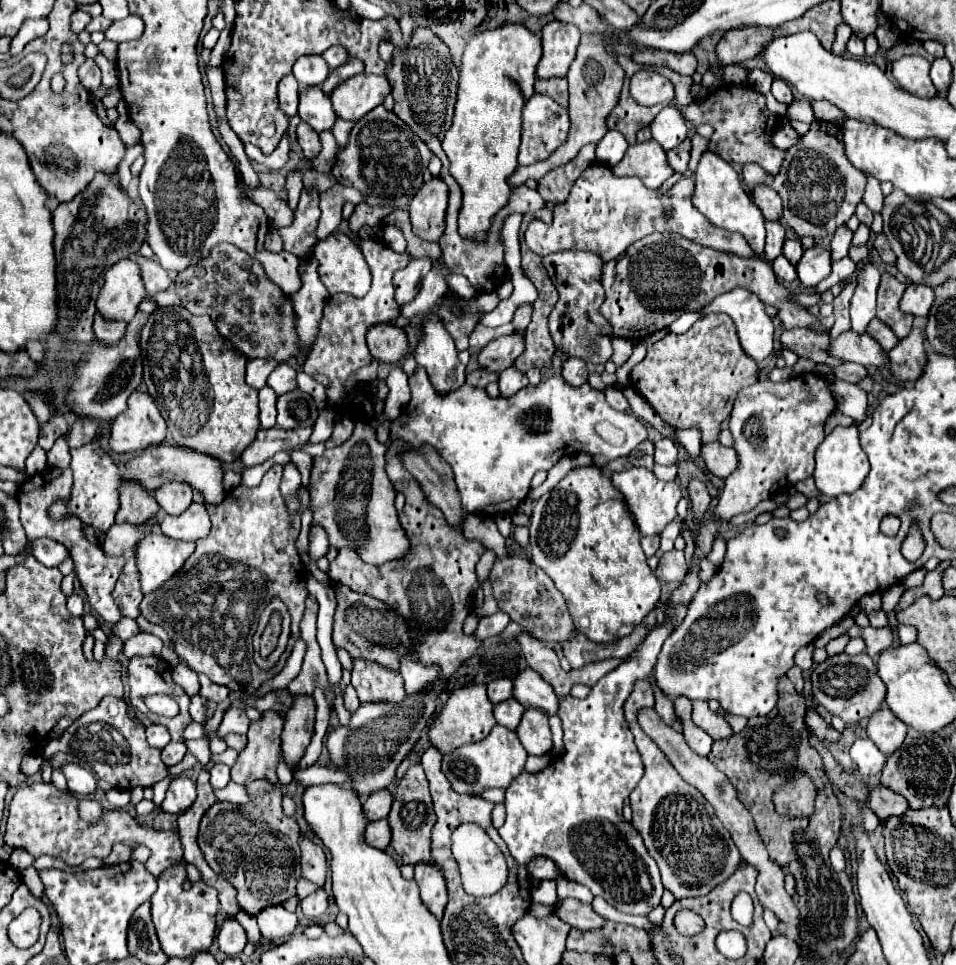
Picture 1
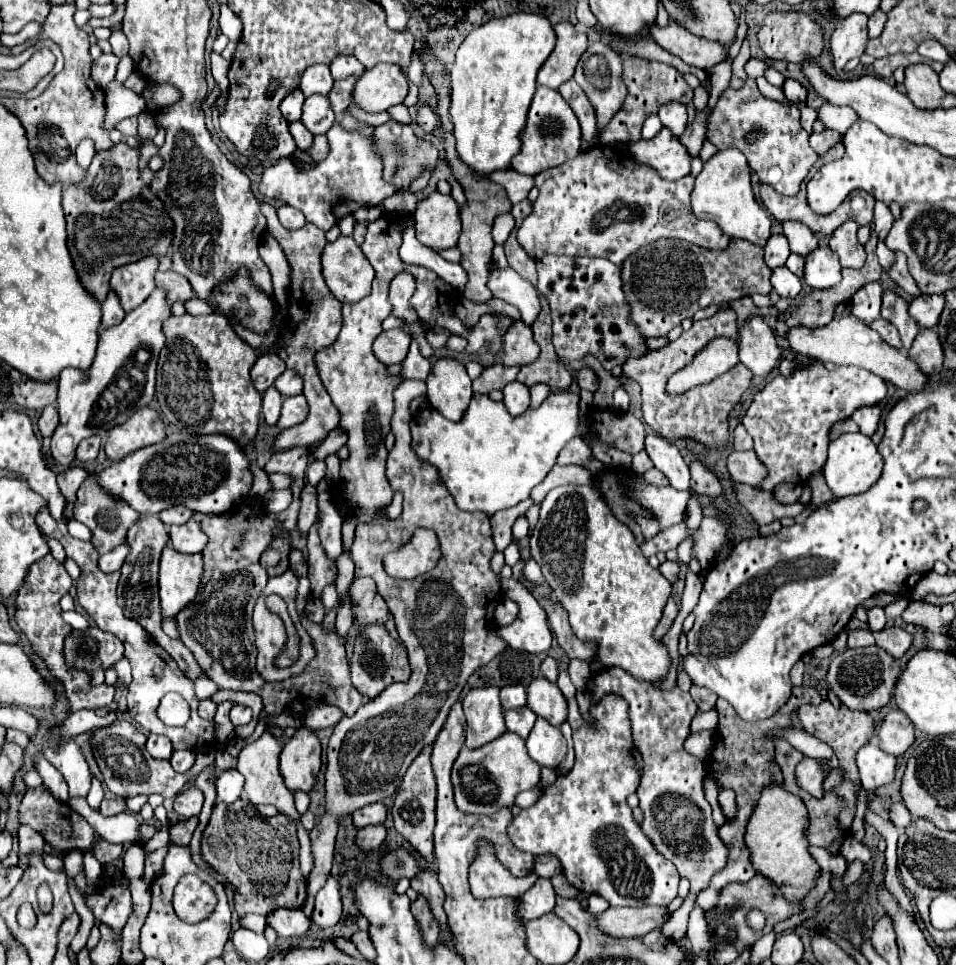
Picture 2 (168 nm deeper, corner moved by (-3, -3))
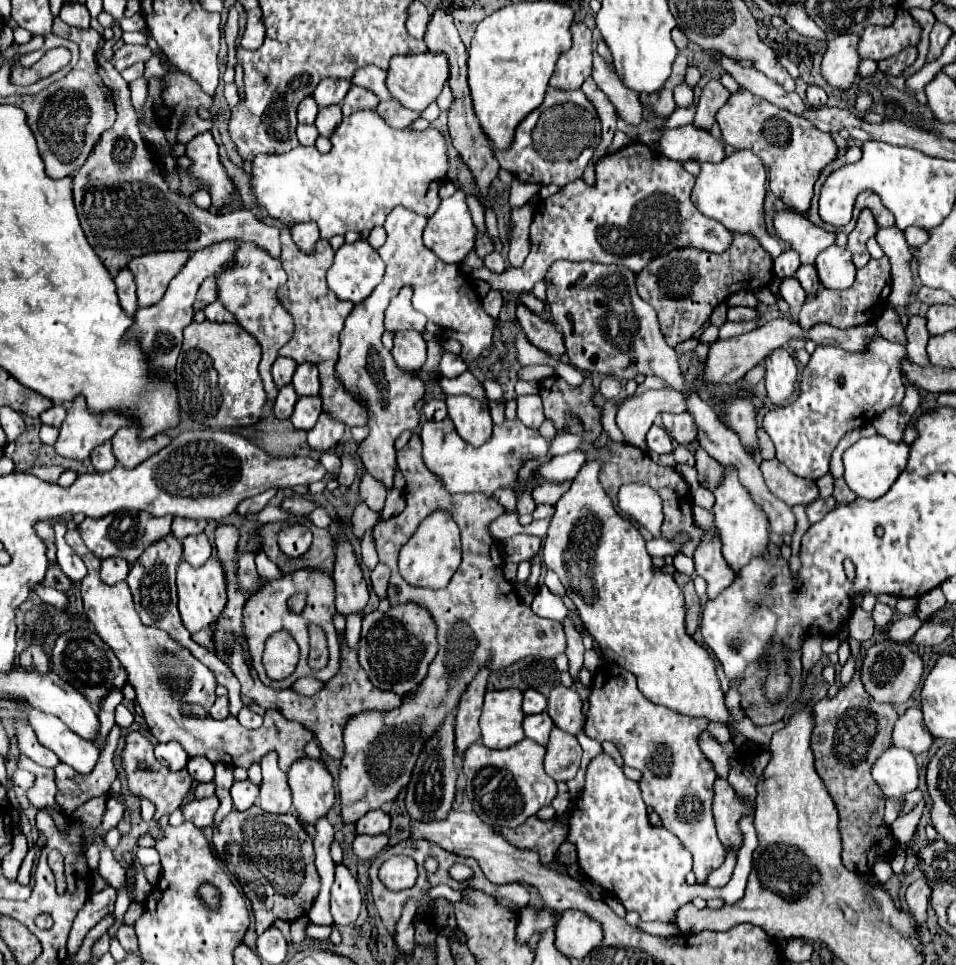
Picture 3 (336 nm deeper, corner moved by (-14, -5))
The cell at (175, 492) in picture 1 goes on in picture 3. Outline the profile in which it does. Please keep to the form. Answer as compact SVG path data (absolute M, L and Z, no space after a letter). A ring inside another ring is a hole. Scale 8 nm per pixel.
M176 517L174 523L172 523L172 533L176 539L184 539L188 535L198 535L204 531L208 521L194 521L194 519L182 519L182 517Z

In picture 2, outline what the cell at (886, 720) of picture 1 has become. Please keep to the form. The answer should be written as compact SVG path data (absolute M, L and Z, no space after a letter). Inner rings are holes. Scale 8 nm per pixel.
M899 709L889 711L879 725L877 739L879 739L879 747L885 753L889 753L893 757L903 755L915 741L913 723L909 721L909 717L903 711L899 711Z

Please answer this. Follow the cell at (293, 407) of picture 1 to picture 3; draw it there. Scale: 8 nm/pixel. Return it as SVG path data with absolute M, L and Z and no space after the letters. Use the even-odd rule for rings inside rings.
M300 397L290 419L292 419L294 427L308 431L310 427L316 425L320 413L322 413L322 399L320 397Z

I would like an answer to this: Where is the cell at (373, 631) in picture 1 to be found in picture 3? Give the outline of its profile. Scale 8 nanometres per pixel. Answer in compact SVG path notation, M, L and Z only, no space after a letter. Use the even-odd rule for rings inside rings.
M378 563L378 565L376 565L376 569L370 573L372 589L374 589L380 597L386 597L388 579L390 579L390 569L388 569L388 565L384 565L384 563Z

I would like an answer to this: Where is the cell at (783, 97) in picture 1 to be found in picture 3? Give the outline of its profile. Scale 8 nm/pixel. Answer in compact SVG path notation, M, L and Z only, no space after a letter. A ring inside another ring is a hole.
M810 85L808 91L806 91L806 95L808 95L808 105L810 107L822 107L822 105L826 105L828 97L826 97L824 89L820 89L816 85Z

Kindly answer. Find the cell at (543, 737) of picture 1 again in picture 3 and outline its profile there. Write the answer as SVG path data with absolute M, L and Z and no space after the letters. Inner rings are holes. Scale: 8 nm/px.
M554 727L550 741L546 745L546 759L544 759L546 773L554 781L570 781L578 773L580 757L582 757L582 747L576 735L570 735Z

